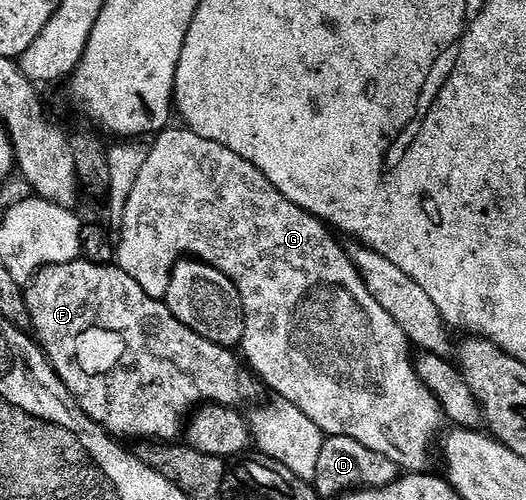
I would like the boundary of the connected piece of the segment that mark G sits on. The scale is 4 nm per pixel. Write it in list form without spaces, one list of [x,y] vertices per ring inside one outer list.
[[[168,128],[154,135],[149,160],[141,167],[141,172],[137,176],[137,184],[133,184],[133,192],[129,192],[129,200],[122,206],[121,214],[123,214],[123,235],[118,235],[117,238],[117,265],[120,270],[133,276],[148,296],[160,300],[166,299],[171,271],[180,262],[182,254],[214,266],[222,274],[233,279],[235,287],[243,296],[243,309],[247,319],[245,320],[245,336],[241,343],[241,354],[246,365],[266,385],[268,382],[279,393],[276,395],[282,401],[292,402],[294,406],[301,408],[301,412],[305,412],[305,416],[309,416],[309,420],[313,420],[313,424],[317,424],[317,428],[321,428],[324,435],[349,436],[353,440],[365,444],[365,448],[373,448],[373,452],[381,452],[383,456],[396,462],[400,471],[423,472],[430,467],[427,465],[431,462],[431,449],[434,446],[436,449],[437,439],[444,429],[443,407],[435,398],[434,392],[423,383],[421,376],[415,371],[413,353],[411,354],[411,350],[413,351],[411,339],[395,323],[395,318],[389,316],[389,312],[385,312],[385,308],[381,308],[381,304],[377,304],[373,292],[369,292],[362,274],[355,267],[350,253],[345,249],[345,246],[343,250],[342,244],[334,238],[336,235],[329,229],[328,223],[290,202],[256,166],[249,164],[249,160],[237,156],[237,152],[217,144],[211,138],[202,138],[197,132],[186,128],[180,128],[180,130]]]

